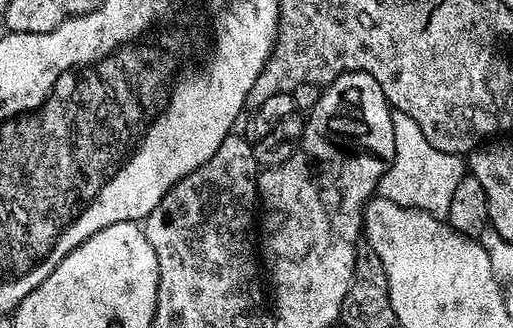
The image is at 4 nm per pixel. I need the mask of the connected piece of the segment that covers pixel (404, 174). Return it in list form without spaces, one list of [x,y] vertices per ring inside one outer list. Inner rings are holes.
[[[391,109],[390,115],[392,132],[396,136],[396,156],[388,172],[384,172],[384,176],[378,182],[377,193],[401,206],[445,216],[448,212],[448,204],[452,204],[456,184],[460,184],[460,180],[468,172],[463,155],[440,152],[432,148],[424,132],[420,132],[420,124],[416,124],[412,116],[395,109]]]

